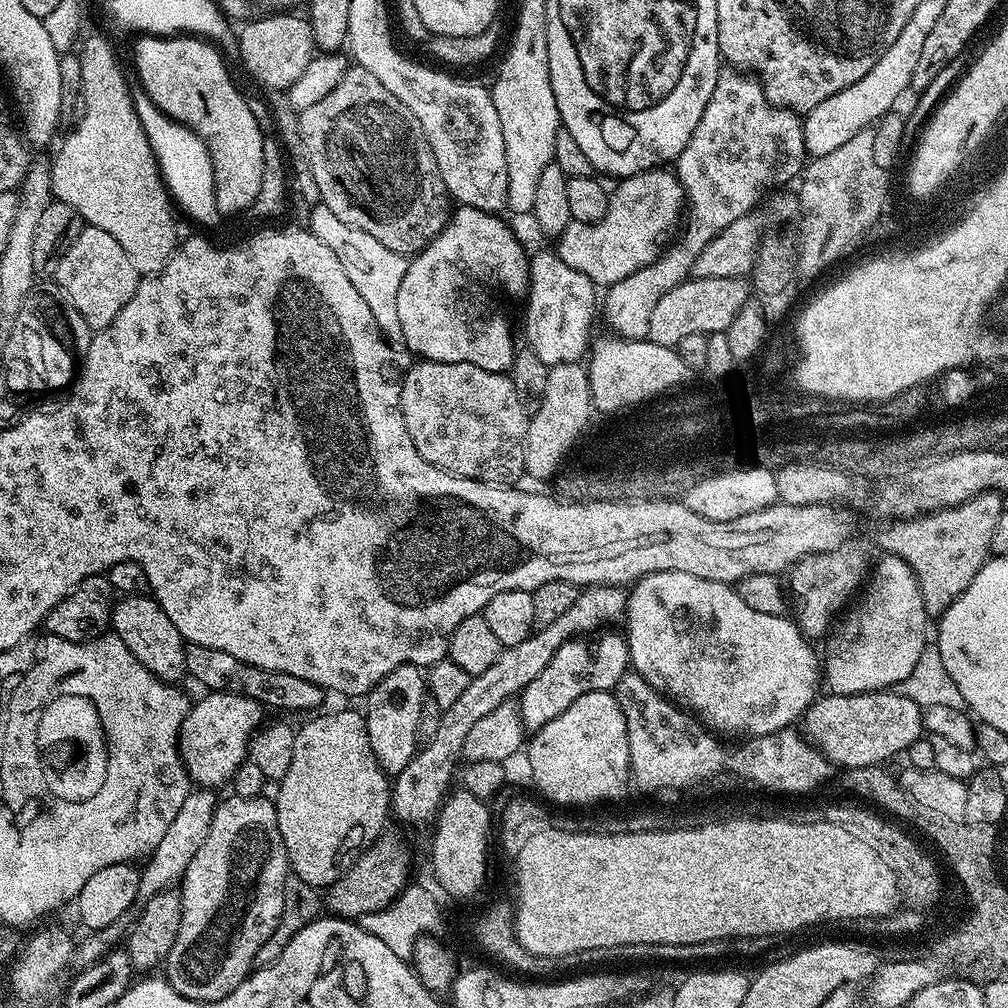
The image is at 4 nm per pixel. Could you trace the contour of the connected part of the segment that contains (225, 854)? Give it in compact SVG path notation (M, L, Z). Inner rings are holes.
M229 795L227 799L221 799L217 803L216 813L210 822L210 834L206 834L206 842L202 842L198 854L194 854L190 866L186 866L186 874L183 880L178 884L180 901L182 902L182 922L178 926L178 938L174 938L174 946L170 946L170 954L166 961L166 969L168 968L166 979L169 986L178 994L182 994L187 1000L197 1000L198 1002L214 1002L226 998L230 994L230 990L234 990L253 971L252 959L254 954L258 954L258 946L262 946L262 942L266 942L266 938L270 938L270 934L274 934L274 926L278 926L278 918L282 918L284 883L290 875L286 846L282 842L282 834L278 834L275 803L264 796L238 798Z

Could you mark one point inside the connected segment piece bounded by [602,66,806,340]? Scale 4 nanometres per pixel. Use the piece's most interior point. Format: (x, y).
(742, 145)

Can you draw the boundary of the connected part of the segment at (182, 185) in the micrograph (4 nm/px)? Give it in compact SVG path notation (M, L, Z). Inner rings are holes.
M132 88L132 101L134 110L146 130L152 153L156 156L156 165L159 166L171 199L178 205L179 211L181 208L184 211L181 213L197 225L221 223L218 202L214 198L214 170L202 138L198 138L198 134L191 132L186 125L170 119L148 97L144 88Z

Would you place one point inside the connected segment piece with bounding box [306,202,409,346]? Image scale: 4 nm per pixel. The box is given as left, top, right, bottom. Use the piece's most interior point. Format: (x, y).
(376, 271)

